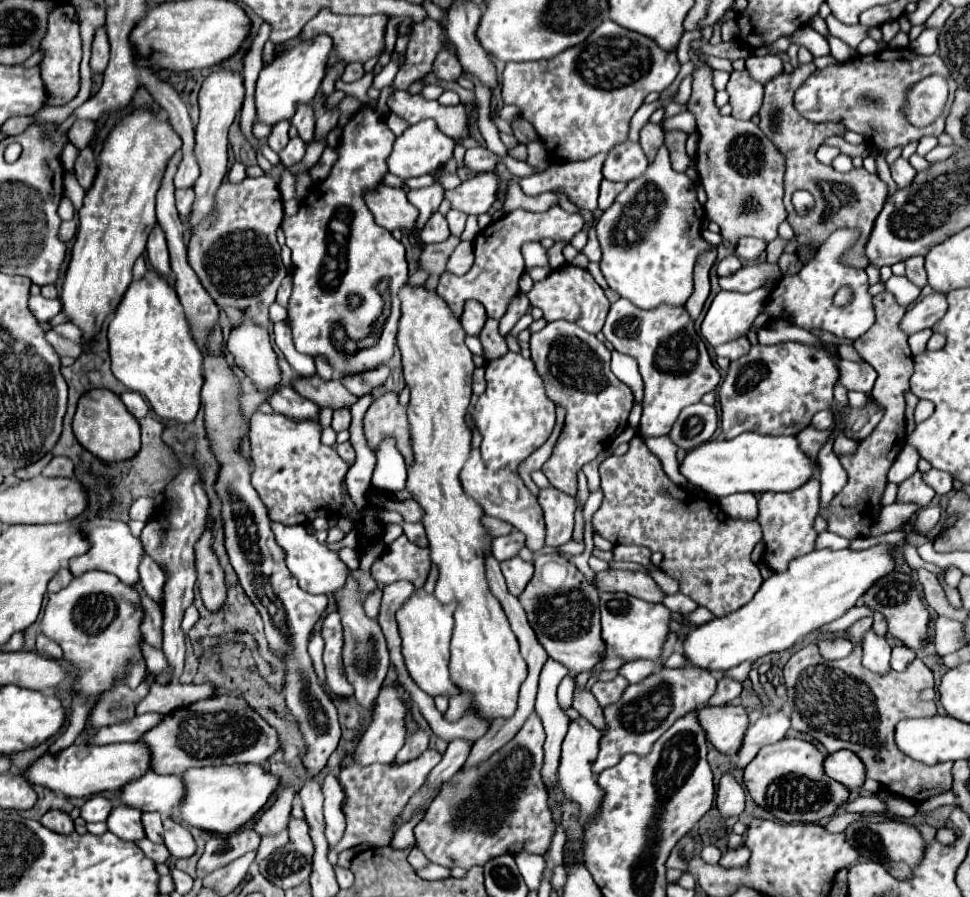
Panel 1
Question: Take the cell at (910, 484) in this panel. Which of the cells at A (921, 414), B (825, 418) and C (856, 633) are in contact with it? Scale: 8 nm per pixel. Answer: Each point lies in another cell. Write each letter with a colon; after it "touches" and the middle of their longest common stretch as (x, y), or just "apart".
A: apart
B: apart
C: apart

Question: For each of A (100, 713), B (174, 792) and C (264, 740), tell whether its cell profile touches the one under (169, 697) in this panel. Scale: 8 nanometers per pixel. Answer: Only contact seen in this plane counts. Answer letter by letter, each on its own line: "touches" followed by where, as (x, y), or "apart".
A: touches (143, 697)
B: apart
C: touches (189, 704)

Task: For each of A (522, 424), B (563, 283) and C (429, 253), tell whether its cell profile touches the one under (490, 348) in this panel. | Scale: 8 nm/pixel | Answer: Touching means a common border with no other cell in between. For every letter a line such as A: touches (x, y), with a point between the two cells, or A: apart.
A: touches (498, 357)
B: apart
C: apart

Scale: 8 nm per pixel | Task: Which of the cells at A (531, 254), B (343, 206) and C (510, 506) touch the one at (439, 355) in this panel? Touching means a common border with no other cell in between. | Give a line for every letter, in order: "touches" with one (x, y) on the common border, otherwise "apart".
A: apart
B: touches (400, 316)
C: touches (462, 487)

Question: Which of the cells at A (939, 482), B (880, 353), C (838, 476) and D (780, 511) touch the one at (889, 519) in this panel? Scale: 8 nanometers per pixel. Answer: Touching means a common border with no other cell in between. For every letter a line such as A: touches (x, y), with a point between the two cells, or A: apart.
A: apart
B: touches (875, 520)
C: apart
D: apart

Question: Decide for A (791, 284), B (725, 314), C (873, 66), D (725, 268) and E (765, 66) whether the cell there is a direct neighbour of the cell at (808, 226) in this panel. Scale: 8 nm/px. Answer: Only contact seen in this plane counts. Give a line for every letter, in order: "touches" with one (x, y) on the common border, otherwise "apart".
A: touches (845, 250)
B: apart
C: touches (809, 119)
D: apart
E: touches (773, 78)

